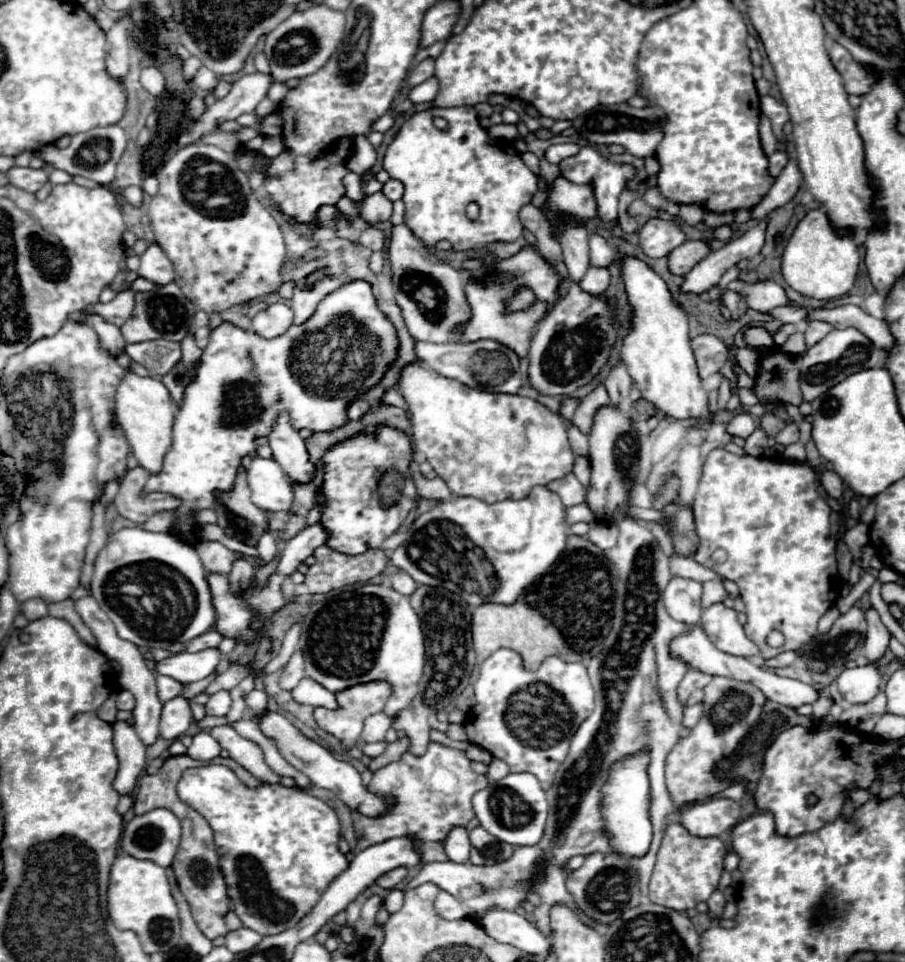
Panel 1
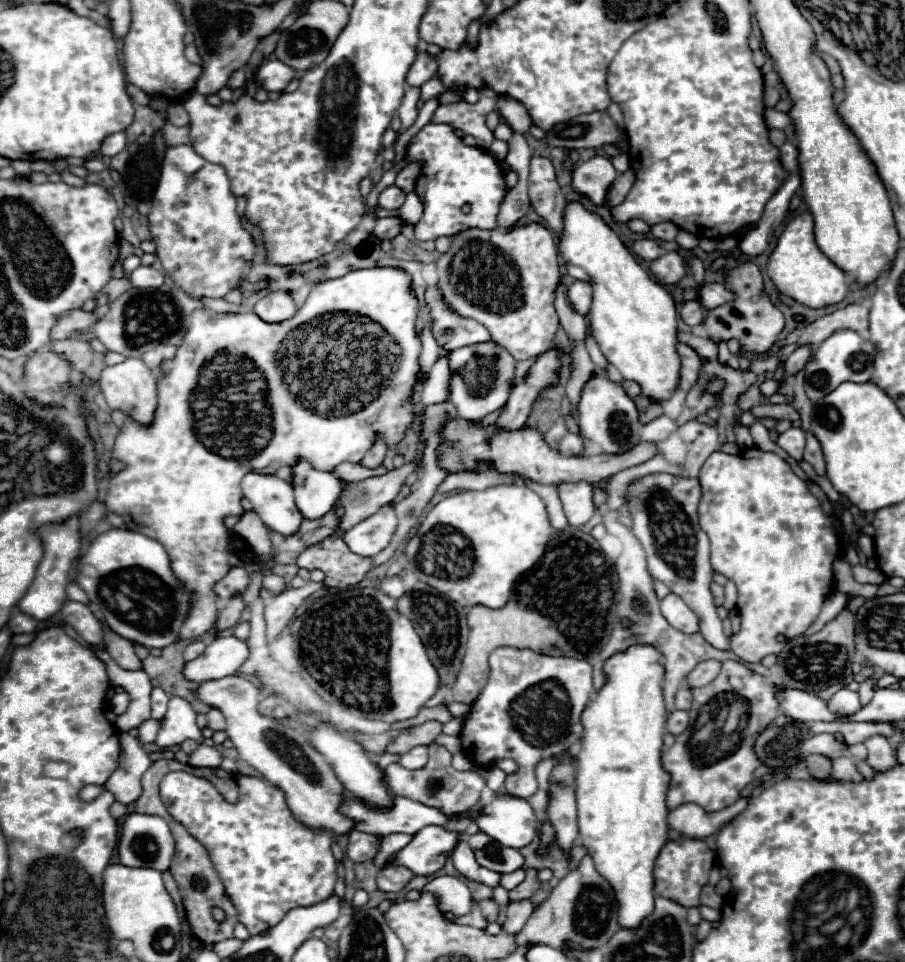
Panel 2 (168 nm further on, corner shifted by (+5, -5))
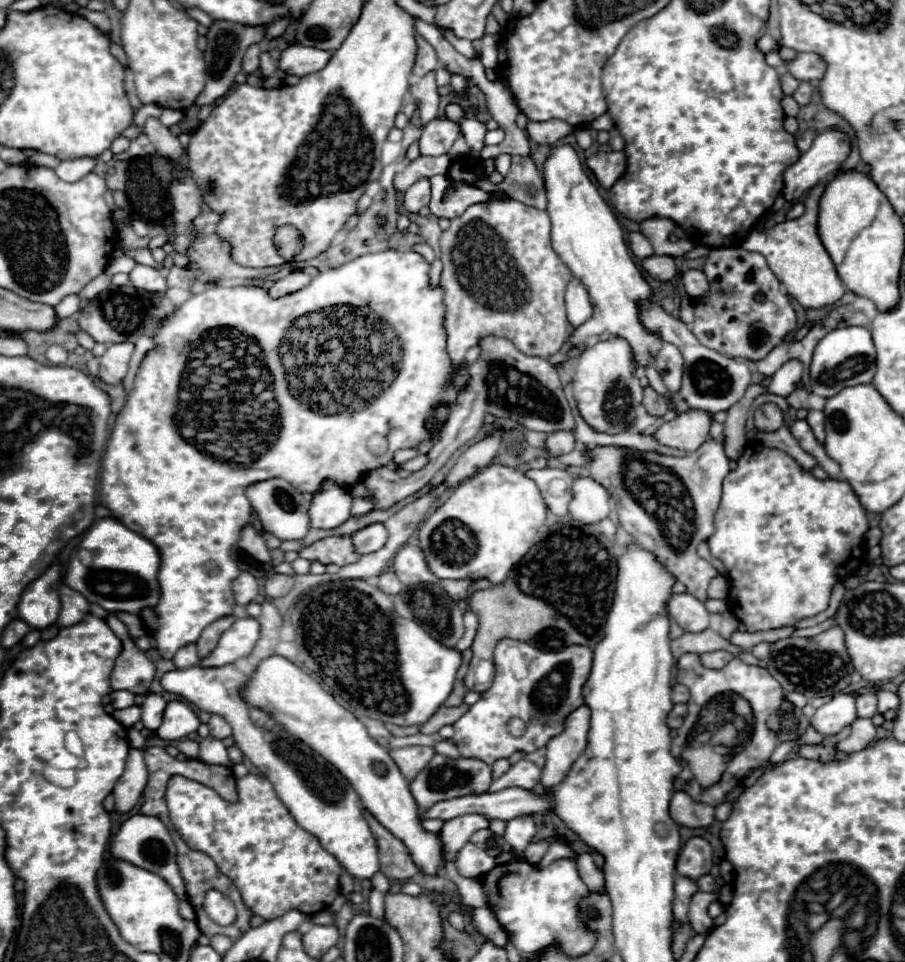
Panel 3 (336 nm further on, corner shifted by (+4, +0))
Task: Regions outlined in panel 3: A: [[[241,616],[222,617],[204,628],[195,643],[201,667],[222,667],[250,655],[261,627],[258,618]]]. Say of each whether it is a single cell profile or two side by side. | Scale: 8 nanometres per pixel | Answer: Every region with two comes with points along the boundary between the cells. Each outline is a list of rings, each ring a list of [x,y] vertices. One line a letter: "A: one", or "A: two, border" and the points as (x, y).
A: two, border (236, 616), (219, 637), (215, 646), (206, 656), (200, 659)

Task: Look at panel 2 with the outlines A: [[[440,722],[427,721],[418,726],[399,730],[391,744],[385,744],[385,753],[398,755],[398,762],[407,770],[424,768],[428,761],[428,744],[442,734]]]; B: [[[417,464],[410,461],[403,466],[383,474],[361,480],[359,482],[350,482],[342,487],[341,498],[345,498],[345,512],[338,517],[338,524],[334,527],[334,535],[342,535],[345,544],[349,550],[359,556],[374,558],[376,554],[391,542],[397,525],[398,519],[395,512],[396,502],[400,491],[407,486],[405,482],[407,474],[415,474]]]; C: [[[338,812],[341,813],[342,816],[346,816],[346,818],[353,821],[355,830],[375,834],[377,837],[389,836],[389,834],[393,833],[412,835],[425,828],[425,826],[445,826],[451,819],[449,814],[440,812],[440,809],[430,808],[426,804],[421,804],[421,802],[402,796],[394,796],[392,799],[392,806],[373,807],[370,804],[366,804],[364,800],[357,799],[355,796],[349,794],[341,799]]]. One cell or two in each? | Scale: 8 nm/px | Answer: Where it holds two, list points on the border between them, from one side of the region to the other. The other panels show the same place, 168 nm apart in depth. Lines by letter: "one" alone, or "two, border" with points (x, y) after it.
A: two, border (427, 745), (417, 744), (399, 756)
B: two, border (395, 502), (388, 501), (384, 503), (371, 515), (349, 528), (343, 535)
C: one

